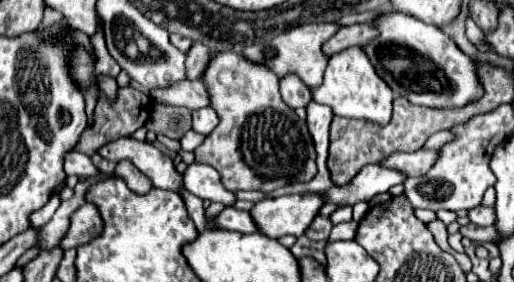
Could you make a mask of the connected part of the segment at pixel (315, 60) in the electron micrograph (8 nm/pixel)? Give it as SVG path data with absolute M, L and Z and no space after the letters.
M308 23L308 25L298 25L296 29L290 29L288 33L282 33L280 37L272 39L270 43L264 45L248 45L248 49L244 49L244 57L248 57L250 61L268 65L278 77L282 77L284 73L296 73L310 89L316 89L324 77L326 65L328 65L328 55L322 51L324 41L328 41L336 31L340 29L340 25L336 23Z

